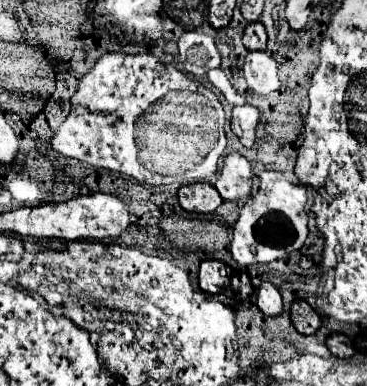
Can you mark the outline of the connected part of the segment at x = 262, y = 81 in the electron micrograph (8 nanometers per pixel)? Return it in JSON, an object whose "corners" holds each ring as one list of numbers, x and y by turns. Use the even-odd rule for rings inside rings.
{"corners":[[265,51,247,53,243,63,243,75,247,85,259,95,269,95,281,87,277,75,277,63]]}

